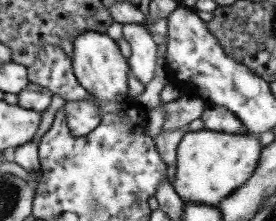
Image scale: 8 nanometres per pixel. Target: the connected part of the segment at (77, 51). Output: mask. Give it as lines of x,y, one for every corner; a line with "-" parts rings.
94,30
80,33
73,40
71,63
78,82
96,100
120,100
128,95
129,64
120,53
118,44
109,35

